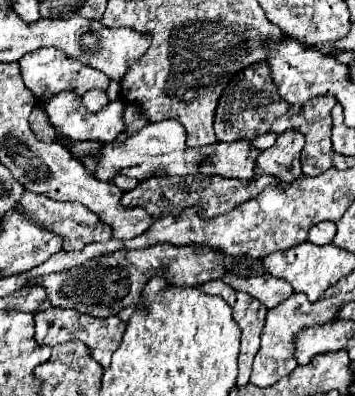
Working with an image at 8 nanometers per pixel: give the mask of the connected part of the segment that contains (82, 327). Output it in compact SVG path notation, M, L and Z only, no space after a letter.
M54 306L48 308L48 310L44 310L44 312L36 312L34 320L36 320L36 336L34 338L36 338L38 344L54 346L54 344L78 338L88 348L92 348L94 358L98 358L98 364L102 364L104 368L110 364L110 356L116 352L116 348L118 348L118 344L122 340L122 332L126 328L126 324L118 316L90 318L90 316L84 316L84 314L80 314L80 312L72 310L72 308L62 310L62 308L54 308Z

